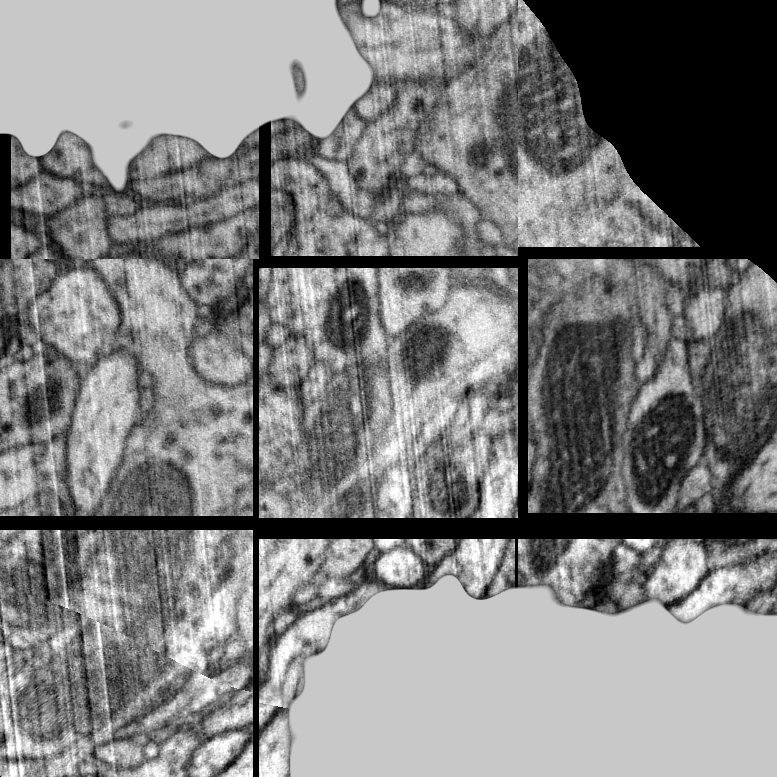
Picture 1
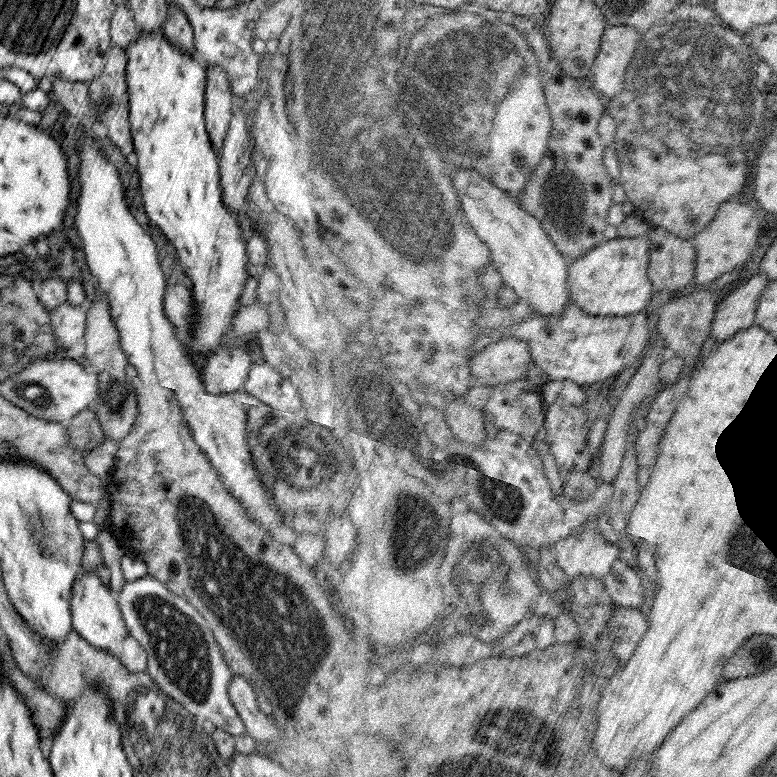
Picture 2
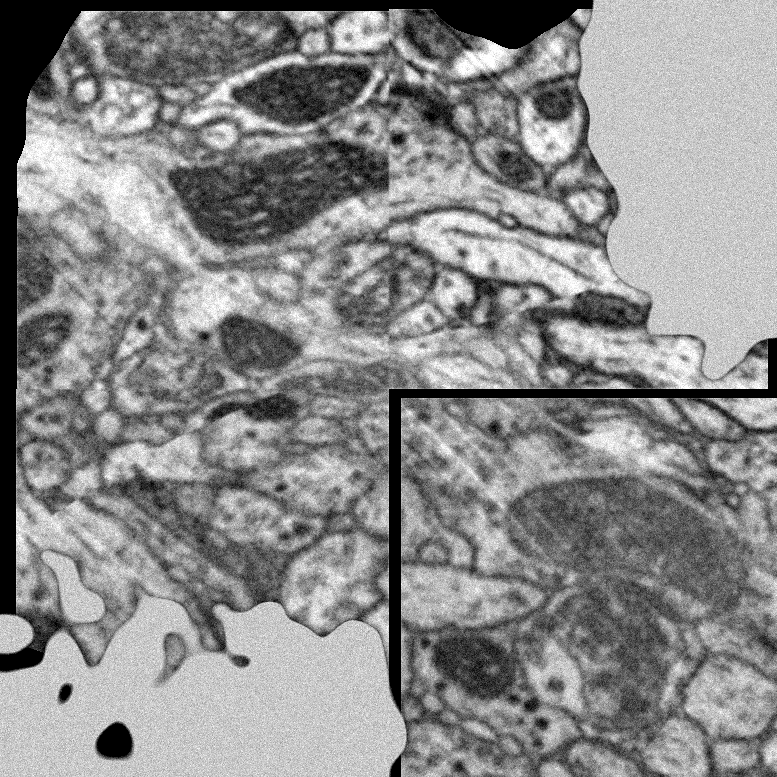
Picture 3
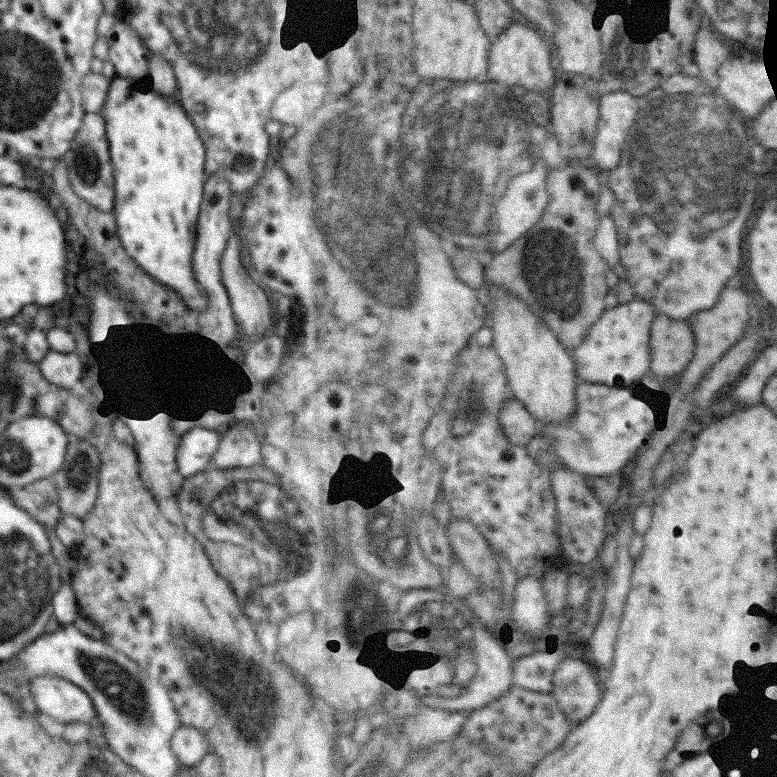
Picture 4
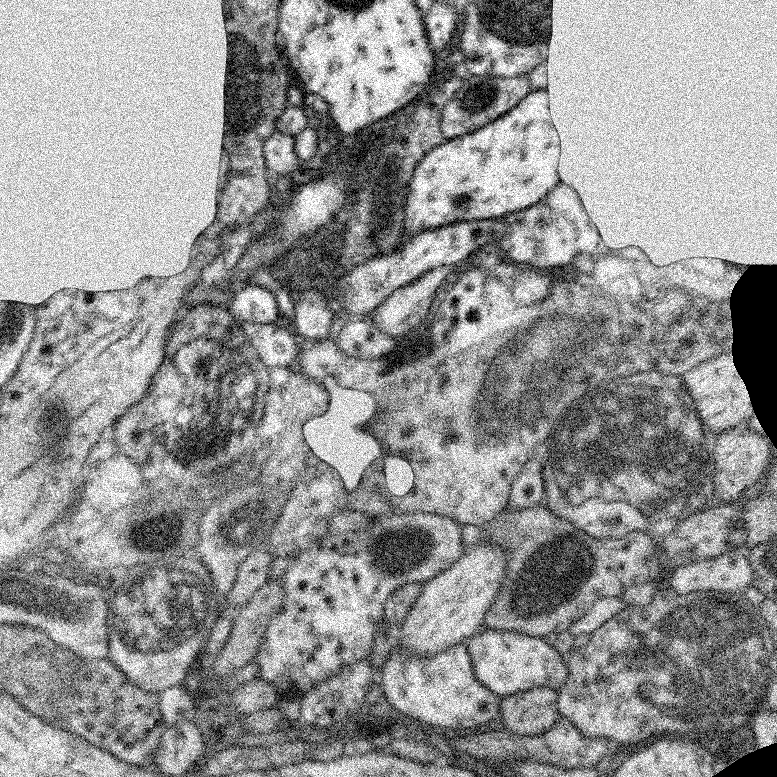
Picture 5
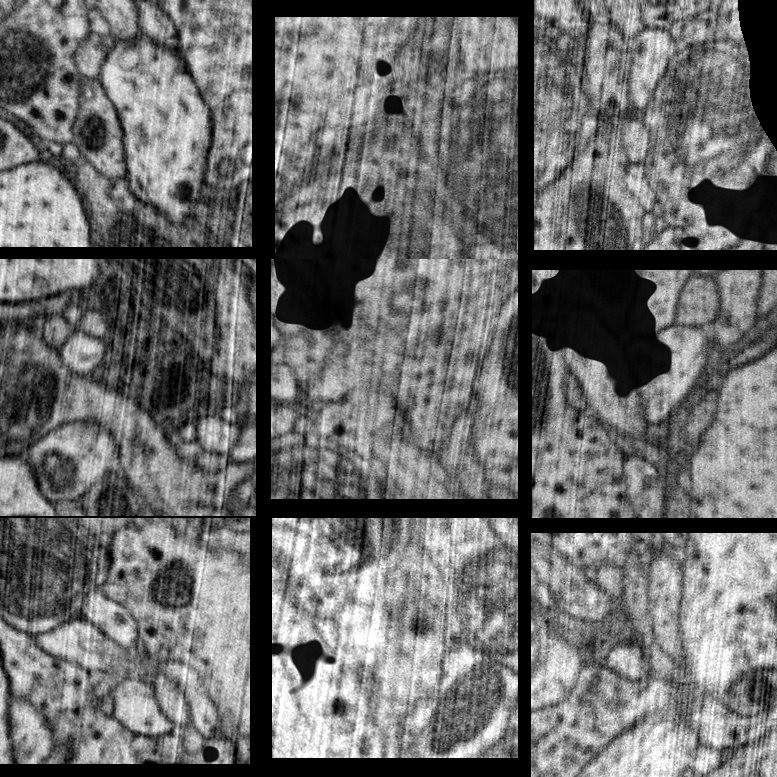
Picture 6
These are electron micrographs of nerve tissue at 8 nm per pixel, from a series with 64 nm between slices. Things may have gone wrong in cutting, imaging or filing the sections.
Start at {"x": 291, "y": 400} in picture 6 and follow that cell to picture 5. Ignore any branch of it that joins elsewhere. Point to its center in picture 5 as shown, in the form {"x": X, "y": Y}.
{"x": 313, "y": 316}

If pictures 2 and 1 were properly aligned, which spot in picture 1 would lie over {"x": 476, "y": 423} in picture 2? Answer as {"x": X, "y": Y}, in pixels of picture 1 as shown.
{"x": 291, "y": 341}

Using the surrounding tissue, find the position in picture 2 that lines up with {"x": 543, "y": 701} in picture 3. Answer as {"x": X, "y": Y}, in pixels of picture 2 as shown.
{"x": 550, "y": 126}

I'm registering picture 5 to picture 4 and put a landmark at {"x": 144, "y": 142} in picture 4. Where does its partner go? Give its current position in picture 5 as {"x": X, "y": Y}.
{"x": 520, "y": 145}

